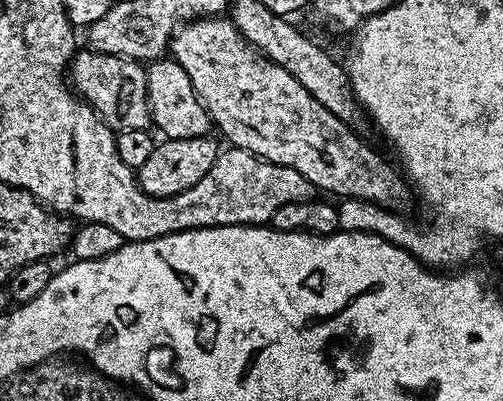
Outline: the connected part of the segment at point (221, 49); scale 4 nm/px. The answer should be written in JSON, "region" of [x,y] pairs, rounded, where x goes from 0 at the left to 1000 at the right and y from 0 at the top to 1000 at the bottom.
{"region":[[[455,40],[388,45],[366,57],[340,97],[340,142],[372,180],[392,244],[406,259],[425,317],[439,322],[437,342],[449,344],[457,367],[499,379],[509,394],[545,404],[571,419],[586,419],[632,476],[672,484],[672,496],[712,494],[742,504],[769,524],[795,526],[797,511],[817,494],[817,464],[803,431],[781,414],[750,374],[740,374],[718,347],[720,337],[702,324],[666,279],[650,279],[634,249],[571,170],[547,160],[497,112]]]}

